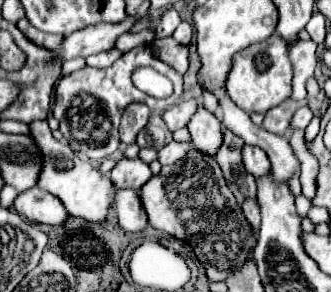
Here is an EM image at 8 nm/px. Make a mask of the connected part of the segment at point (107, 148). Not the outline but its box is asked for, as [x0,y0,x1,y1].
[52,44,182,162]

